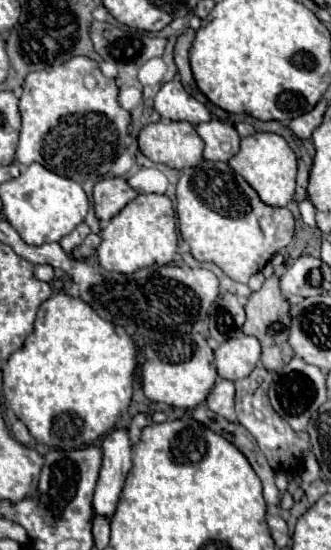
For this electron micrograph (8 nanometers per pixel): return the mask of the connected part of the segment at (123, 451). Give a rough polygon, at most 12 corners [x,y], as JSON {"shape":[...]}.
{"shape":[[126,429],[102,441],[96,515],[110,517],[132,467]]}

